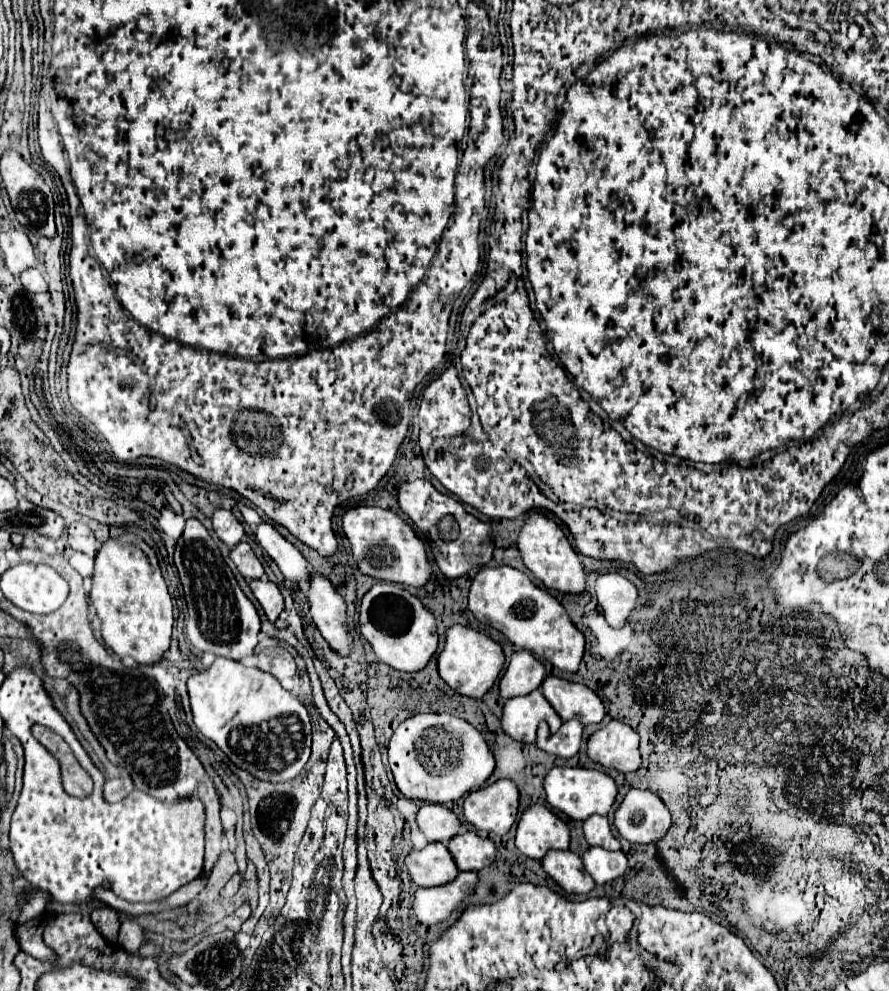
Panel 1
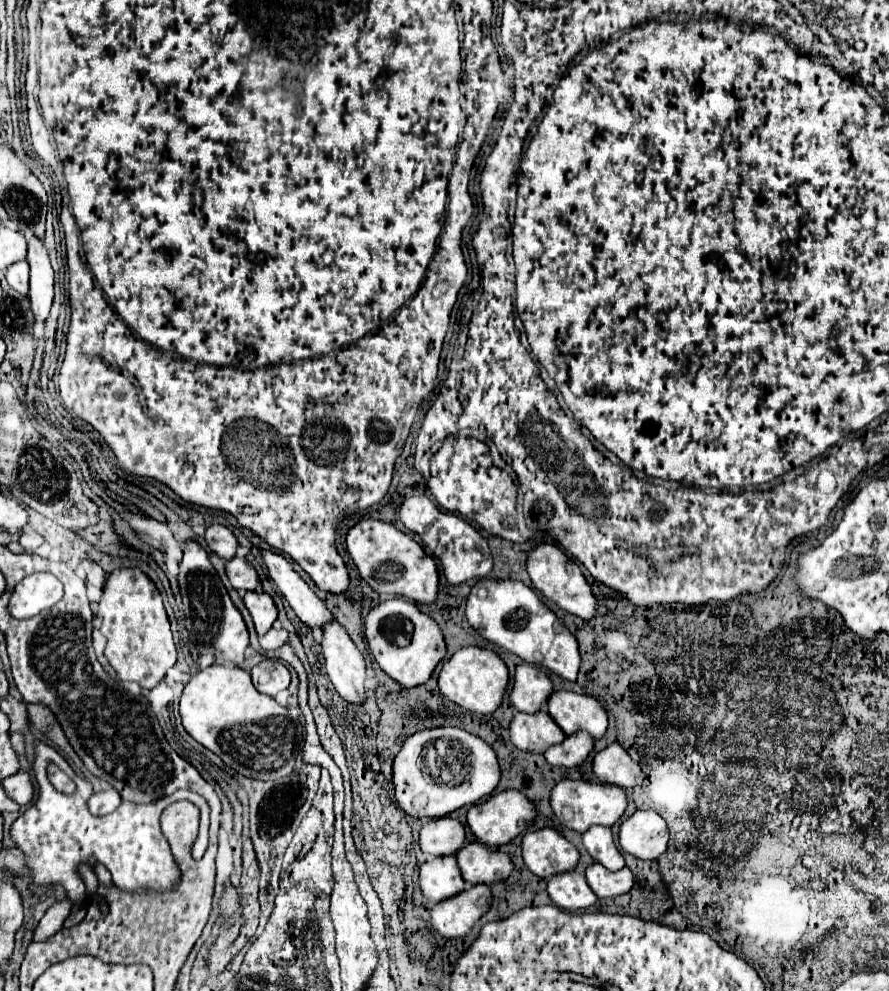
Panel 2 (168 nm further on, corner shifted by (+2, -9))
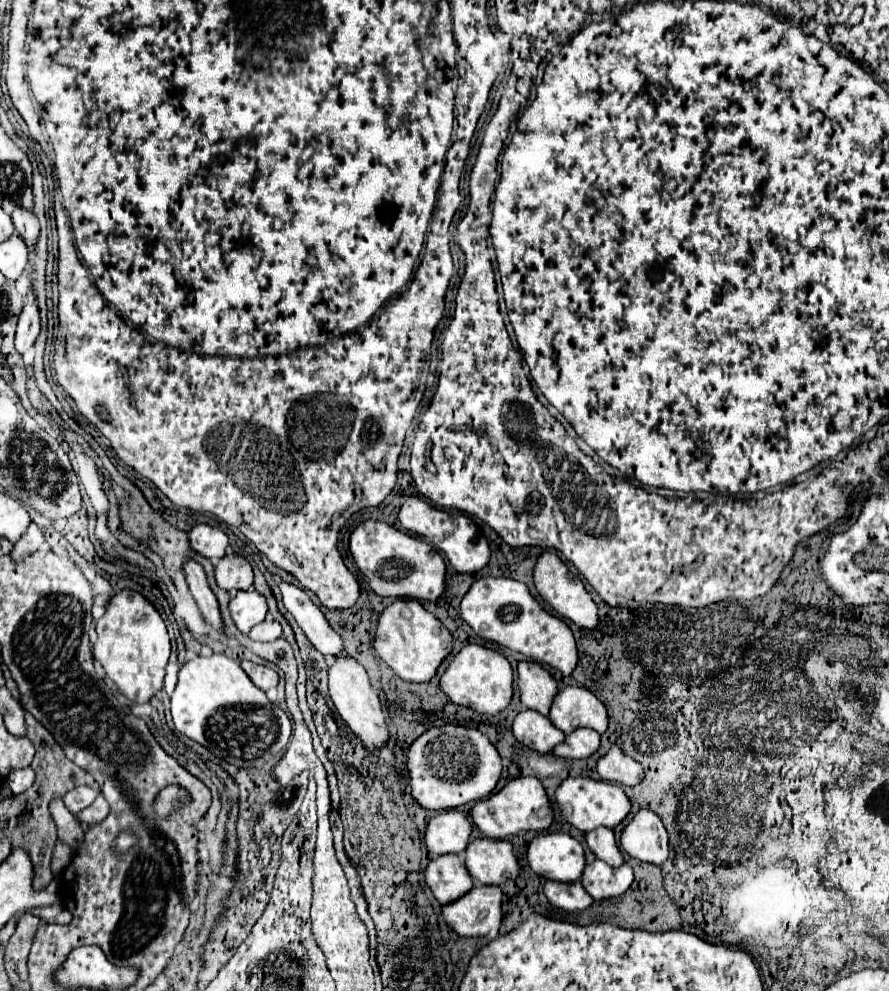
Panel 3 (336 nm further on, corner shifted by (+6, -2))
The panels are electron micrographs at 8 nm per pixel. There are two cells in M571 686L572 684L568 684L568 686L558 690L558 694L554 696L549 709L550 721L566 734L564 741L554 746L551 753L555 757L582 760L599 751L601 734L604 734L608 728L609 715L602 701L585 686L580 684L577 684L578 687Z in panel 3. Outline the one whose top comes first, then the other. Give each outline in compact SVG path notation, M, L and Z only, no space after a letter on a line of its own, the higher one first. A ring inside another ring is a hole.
M568 684L568 686L559 689L558 694L554 696L549 709L550 721L566 735L578 728L590 728L597 731L598 734L604 734L609 724L606 706L585 686L580 684L577 684L578 687L571 686L572 684Z
M578 728L566 735L562 743L554 746L552 754L555 757L582 760L591 757L599 751L601 734L590 728Z

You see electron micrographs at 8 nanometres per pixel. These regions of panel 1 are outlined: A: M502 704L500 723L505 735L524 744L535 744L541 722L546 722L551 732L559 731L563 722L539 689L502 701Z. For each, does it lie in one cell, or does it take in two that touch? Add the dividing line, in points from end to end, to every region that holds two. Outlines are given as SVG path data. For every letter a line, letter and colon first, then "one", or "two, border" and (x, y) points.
A: one

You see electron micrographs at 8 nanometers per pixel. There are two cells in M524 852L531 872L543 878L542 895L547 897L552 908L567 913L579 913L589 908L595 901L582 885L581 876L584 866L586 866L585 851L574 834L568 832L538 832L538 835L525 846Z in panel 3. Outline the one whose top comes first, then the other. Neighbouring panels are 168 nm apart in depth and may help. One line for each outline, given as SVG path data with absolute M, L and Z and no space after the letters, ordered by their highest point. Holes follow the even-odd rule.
M538 832L524 852L531 872L544 881L579 881L586 866L583 845L568 832Z
M545 880L542 895L547 897L552 908L567 913L582 912L595 901L584 889L582 880L576 882Z

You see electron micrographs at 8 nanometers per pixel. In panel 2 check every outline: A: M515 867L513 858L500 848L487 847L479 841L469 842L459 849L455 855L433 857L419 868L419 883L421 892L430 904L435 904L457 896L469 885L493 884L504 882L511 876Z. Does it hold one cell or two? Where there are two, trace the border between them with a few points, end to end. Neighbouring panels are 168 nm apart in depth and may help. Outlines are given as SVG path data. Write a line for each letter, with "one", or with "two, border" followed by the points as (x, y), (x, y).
A: two, border (455, 854), (458, 871), (468, 885)

